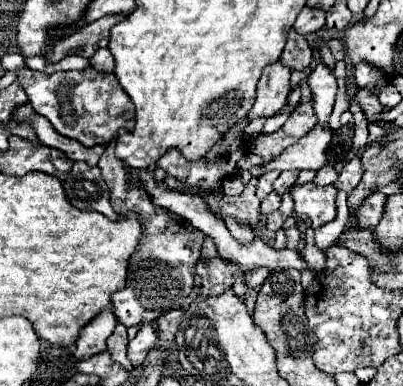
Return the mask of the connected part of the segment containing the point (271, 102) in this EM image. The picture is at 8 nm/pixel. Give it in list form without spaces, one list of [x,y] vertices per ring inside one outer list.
[[[274,61],[264,67],[256,89],[256,101],[248,117],[270,117],[286,105],[290,93],[290,69],[282,61]]]

